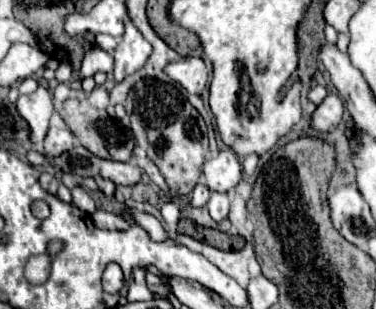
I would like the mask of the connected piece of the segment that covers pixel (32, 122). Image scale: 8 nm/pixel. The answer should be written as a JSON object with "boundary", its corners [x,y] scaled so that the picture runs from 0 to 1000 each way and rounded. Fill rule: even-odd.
{"boundary":[[[98,282],[82,307],[56,307],[45,320],[45,359],[77,405],[77,456],[104,469],[130,417],[130,385],[141,372],[136,301],[120,282]]]}

